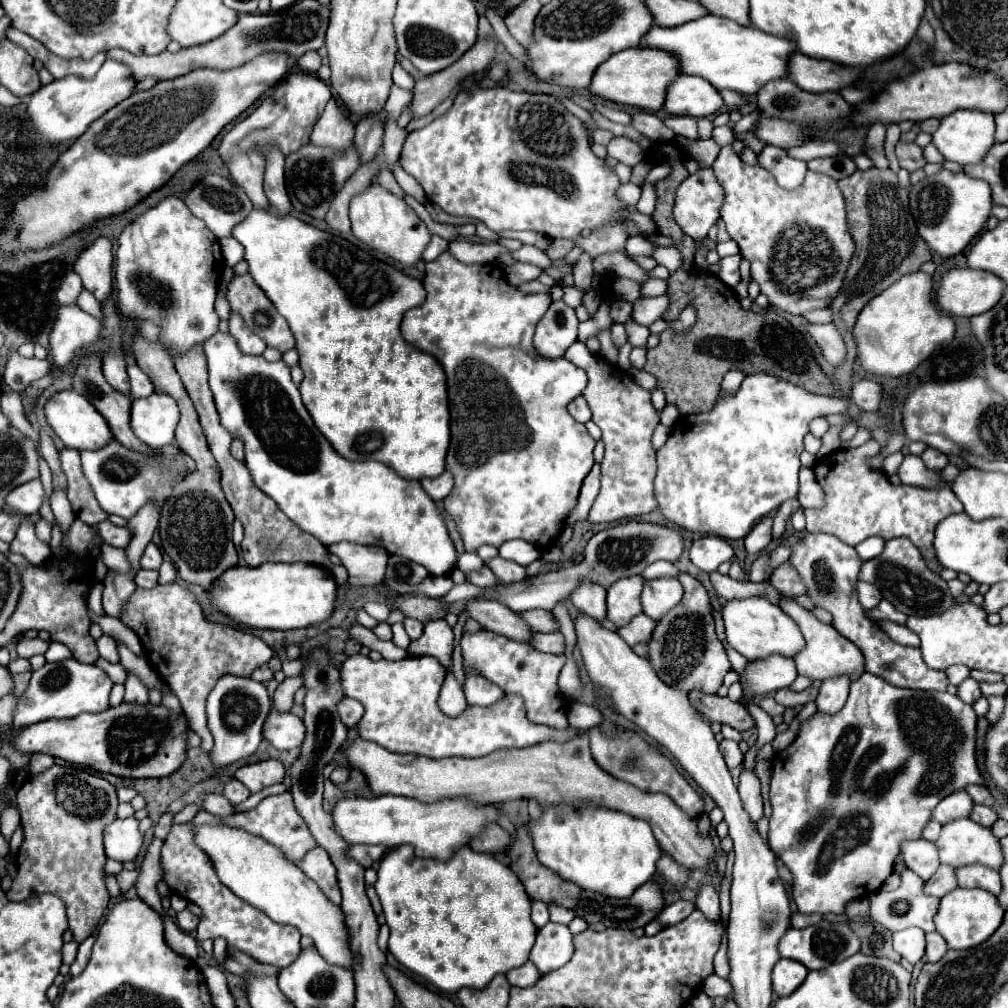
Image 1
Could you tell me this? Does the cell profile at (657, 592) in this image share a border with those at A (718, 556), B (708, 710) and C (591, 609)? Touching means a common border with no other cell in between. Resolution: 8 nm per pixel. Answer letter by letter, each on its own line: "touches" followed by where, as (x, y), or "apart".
A: apart
B: apart
C: apart

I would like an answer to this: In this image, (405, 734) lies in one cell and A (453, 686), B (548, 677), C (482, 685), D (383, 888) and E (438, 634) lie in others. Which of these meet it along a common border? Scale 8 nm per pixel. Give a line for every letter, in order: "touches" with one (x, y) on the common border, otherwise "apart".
A: touches (437, 704)
B: touches (527, 714)
C: touches (487, 705)
D: apart
E: touches (433, 657)

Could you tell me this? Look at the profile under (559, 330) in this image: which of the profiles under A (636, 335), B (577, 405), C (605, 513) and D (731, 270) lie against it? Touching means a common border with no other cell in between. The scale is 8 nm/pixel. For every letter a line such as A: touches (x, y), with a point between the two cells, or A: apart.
A: apart
B: apart
C: touches (568, 347)
D: apart

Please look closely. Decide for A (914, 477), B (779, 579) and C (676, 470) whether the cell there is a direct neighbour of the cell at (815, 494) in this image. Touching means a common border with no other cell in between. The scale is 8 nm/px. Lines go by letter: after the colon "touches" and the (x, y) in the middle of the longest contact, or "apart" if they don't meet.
A: apart
B: apart
C: touches (798, 482)

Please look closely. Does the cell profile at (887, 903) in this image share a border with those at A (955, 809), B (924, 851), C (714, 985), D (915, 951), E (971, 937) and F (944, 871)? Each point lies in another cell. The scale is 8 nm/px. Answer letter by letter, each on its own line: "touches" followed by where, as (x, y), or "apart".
A: apart
B: touches (916, 874)
C: apart
D: touches (910, 927)
E: touches (935, 914)
F: touches (928, 893)

